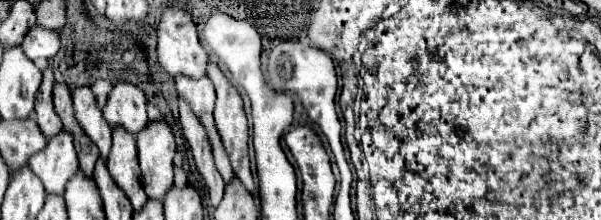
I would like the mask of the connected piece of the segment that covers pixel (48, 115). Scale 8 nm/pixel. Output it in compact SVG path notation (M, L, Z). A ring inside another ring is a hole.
M47 66L45 72L43 72L41 88L39 88L37 96L35 96L35 112L33 112L39 128L43 130L43 134L47 138L55 136L63 128L61 118L55 112L55 106L53 106L53 84L55 84L55 80L53 80L53 68Z

